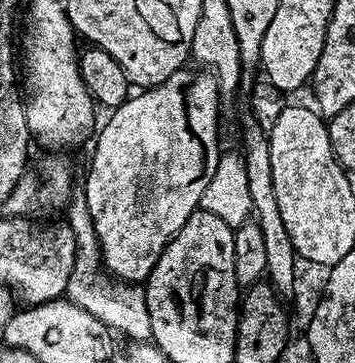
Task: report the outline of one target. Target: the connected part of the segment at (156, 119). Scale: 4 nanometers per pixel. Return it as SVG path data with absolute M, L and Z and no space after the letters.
M184 66L178 72L174 72L165 82L161 82L156 88L139 90L128 95L127 101L121 107L114 109L107 120L107 125L103 129L98 129L99 137L95 140L95 153L91 156L91 165L87 168L87 181L81 187L81 193L88 202L89 214L92 215L93 230L95 236L99 239L100 250L103 257L103 267L114 279L126 281L128 283L146 282L153 266L157 266L157 258L165 250L165 246L185 226L185 222L202 205L203 196L207 192L211 180L214 178L214 172L218 168L221 157L219 150L219 83L215 81L214 76L206 70L196 70L191 66Z

